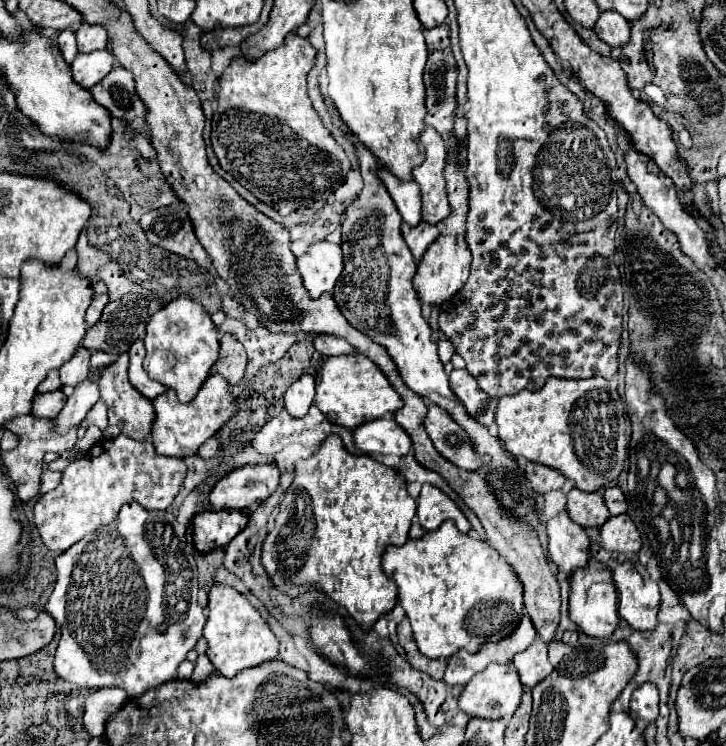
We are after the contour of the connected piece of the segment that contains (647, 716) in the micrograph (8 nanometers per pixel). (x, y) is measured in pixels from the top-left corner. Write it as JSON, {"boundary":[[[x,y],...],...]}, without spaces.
{"boundary":[[[646,682],[634,690],[632,700],[630,700],[630,710],[638,718],[642,718],[644,722],[650,724],[658,718],[658,700],[660,700],[658,688],[654,688],[652,682]]]}

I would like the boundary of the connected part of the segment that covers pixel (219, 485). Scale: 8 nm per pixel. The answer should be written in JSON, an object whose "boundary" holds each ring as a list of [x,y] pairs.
{"boundary":[[[256,464],[236,468],[216,482],[210,492],[212,510],[242,510],[268,498],[280,480],[276,464]]]}

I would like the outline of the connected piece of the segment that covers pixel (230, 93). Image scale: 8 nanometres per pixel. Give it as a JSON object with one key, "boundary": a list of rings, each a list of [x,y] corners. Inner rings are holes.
{"boundary":[[[290,32],[282,46],[262,54],[260,58],[232,58],[220,76],[218,108],[212,116],[214,154],[226,172],[230,172],[256,198],[274,206],[282,216],[298,210],[300,206],[310,206],[316,200],[324,200],[344,182],[350,170],[350,160],[346,158],[342,146],[338,146],[332,134],[322,126],[306,94],[306,74],[314,66],[314,58],[316,50],[310,46],[310,42]]]}

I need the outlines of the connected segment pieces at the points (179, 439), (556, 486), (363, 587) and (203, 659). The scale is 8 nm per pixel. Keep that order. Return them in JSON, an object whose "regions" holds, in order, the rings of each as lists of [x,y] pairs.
{"regions":[[[[210,374],[198,394],[182,404],[178,402],[174,390],[166,390],[160,394],[160,398],[152,400],[154,406],[154,422],[152,422],[152,442],[158,454],[162,456],[176,456],[176,458],[186,458],[194,456],[196,450],[210,438],[214,436],[236,412],[236,402],[234,394],[230,394],[230,386],[220,374]]],[[[528,462],[524,468],[524,474],[530,482],[530,486],[534,488],[534,492],[544,494],[548,490],[562,490],[566,478],[562,478],[562,474],[558,474],[558,470],[550,468],[550,466],[542,466],[542,464],[534,464]]],[[[330,434],[322,442],[320,450],[306,460],[298,460],[294,468],[294,480],[280,502],[276,526],[268,534],[274,550],[262,550],[262,564],[270,574],[272,584],[288,594],[296,596],[302,584],[314,584],[330,598],[350,612],[350,616],[364,628],[372,628],[374,622],[390,612],[396,604],[396,584],[388,580],[380,568],[380,556],[390,544],[404,544],[412,518],[416,514],[416,500],[406,490],[406,480],[394,468],[384,466],[374,456],[350,454],[338,434]]],[[[200,654],[198,660],[196,660],[196,666],[194,666],[194,672],[192,672],[192,680],[194,680],[194,682],[202,682],[202,680],[206,680],[212,672],[214,672],[212,662],[208,660],[206,654]]]]}

